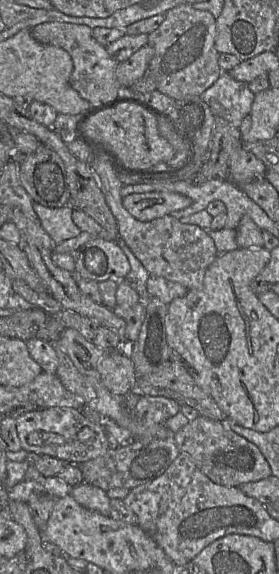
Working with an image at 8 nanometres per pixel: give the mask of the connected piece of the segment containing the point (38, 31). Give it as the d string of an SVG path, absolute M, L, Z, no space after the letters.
M45 22L34 26L31 34L38 42L58 46L67 51L73 61L70 85L79 95L87 100L92 108L97 108L114 99L122 90L116 78L118 62L111 58L106 47L92 36L92 29L87 25L65 22Z

